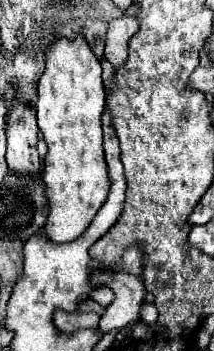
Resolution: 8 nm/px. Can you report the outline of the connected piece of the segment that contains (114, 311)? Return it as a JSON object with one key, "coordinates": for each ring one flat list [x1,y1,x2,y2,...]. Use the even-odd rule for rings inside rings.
{"coordinates":[[94,271,92,284,105,285,115,294,115,299,105,309,99,321,98,329,102,333,120,330,130,323,140,321,140,309,146,295,142,279,127,273]]}

